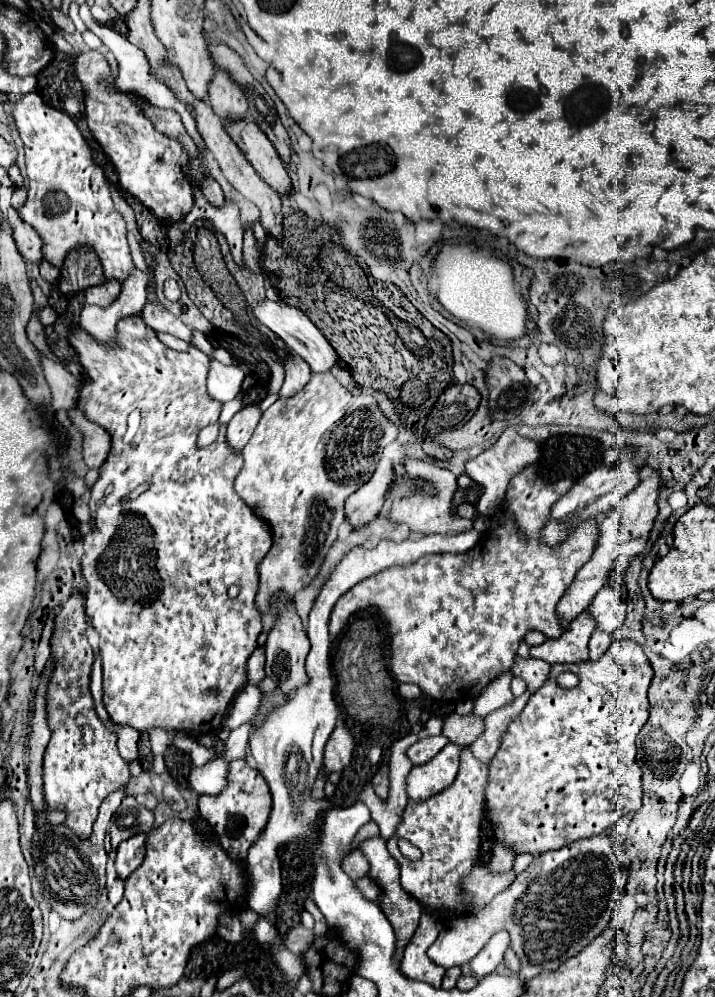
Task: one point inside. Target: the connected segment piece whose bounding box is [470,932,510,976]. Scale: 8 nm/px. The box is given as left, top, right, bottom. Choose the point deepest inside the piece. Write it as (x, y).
(492, 954)

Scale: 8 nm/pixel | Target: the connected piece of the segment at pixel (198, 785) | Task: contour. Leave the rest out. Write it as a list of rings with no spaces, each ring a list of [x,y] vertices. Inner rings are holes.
[[[218,752],[218,756],[212,762],[190,770],[190,786],[198,794],[218,794],[226,786],[226,774],[228,760],[224,760],[224,754]]]

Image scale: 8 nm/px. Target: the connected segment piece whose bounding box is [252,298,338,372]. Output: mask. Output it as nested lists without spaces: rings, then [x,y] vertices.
[[[264,298],[262,302],[258,302],[258,304],[252,306],[252,316],[256,318],[258,324],[266,326],[266,328],[272,330],[278,338],[282,338],[284,344],[286,344],[286,348],[290,348],[290,350],[294,350],[298,356],[302,356],[302,358],[310,364],[312,372],[326,372],[326,370],[330,370],[334,364],[338,364],[338,356],[336,356],[334,348],[326,342],[326,338],[322,336],[322,332],[308,320],[308,316],[306,316],[302,310],[298,310],[298,308],[294,308],[294,306],[288,306],[288,304],[284,304],[282,300],[272,302],[272,300]]]

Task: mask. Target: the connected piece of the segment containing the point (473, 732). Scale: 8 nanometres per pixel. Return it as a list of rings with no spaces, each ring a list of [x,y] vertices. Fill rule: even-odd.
[[[452,712],[444,718],[444,728],[442,728],[442,734],[458,744],[458,746],[464,746],[464,744],[472,744],[484,730],[484,722],[480,716],[476,714],[458,714],[458,712]]]

